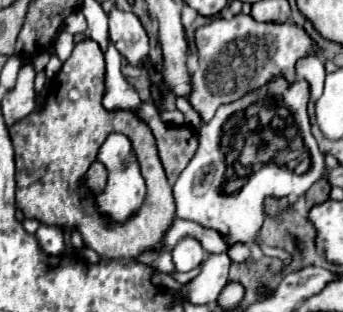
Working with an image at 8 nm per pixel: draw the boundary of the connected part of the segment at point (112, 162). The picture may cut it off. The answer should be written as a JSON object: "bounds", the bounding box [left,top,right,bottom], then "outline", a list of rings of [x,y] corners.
{"bounds":[95,134,145,222],"outline":[[[109,134],[103,146],[99,148],[97,158],[99,162],[105,164],[109,176],[107,176],[105,190],[95,198],[95,206],[99,214],[103,214],[103,218],[111,218],[111,222],[127,222],[127,218],[131,218],[131,214],[139,210],[145,198],[145,182],[139,172],[139,164],[135,162],[129,138],[123,134]]]}

